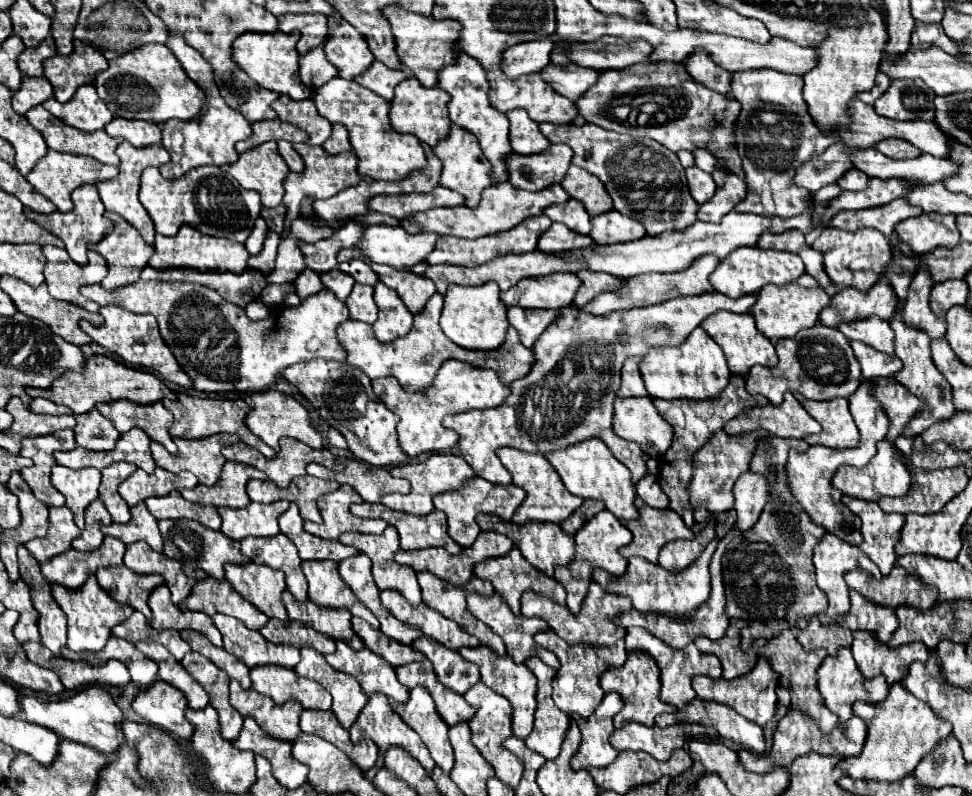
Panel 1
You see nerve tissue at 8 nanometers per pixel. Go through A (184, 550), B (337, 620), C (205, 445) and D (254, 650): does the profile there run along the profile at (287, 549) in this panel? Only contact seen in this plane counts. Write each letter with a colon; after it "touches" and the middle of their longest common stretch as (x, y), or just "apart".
A: touches (243, 553)
B: touches (295, 597)
C: apart
D: apart

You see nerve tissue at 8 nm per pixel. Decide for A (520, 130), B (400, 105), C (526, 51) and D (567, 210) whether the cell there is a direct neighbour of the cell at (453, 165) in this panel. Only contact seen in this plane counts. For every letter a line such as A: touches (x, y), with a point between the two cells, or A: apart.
A: apart
B: touches (445, 138)
C: apart
D: apart

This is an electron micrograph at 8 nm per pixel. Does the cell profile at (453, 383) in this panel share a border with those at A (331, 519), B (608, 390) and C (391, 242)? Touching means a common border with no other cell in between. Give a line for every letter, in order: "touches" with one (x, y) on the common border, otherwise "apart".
A: apart
B: touches (466, 411)
C: apart

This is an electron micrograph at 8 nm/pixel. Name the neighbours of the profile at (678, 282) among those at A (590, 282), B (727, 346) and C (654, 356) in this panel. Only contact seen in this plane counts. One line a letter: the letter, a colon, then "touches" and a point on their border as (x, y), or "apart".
A: touches (600, 293)
B: apart
C: apart

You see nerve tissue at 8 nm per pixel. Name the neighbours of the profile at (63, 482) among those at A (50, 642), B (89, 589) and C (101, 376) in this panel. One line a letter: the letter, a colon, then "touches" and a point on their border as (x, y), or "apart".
A: apart
B: apart
C: apart

